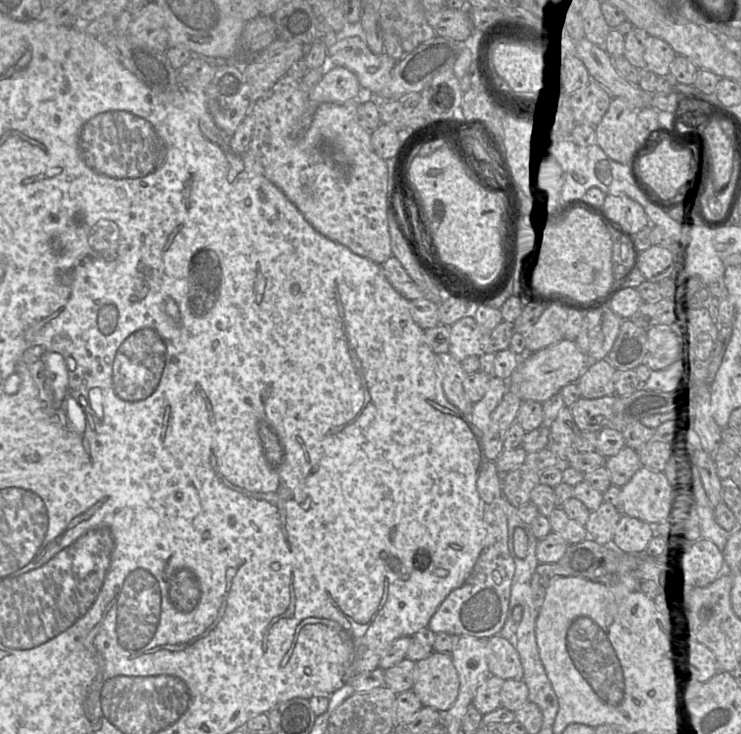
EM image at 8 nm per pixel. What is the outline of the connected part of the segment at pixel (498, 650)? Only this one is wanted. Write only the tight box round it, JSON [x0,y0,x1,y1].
[486,635,523,680]

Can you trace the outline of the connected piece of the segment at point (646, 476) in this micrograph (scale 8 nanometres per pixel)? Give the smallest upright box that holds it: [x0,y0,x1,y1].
[619,466,672,525]

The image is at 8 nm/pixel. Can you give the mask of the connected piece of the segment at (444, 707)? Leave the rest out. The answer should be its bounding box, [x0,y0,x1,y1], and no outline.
[411,651,459,714]

